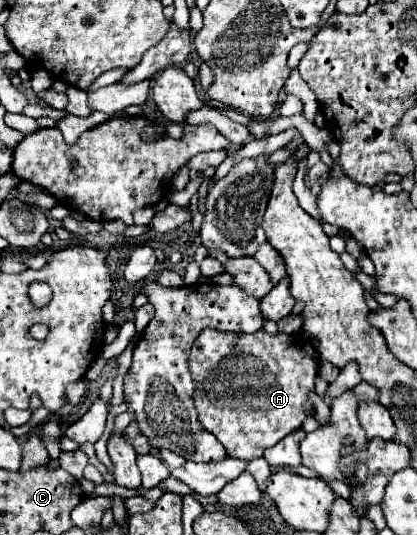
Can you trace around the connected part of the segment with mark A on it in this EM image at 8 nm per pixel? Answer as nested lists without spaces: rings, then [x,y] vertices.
[[[204,330],[190,350],[188,366],[194,380],[194,406],[200,424],[218,438],[228,456],[254,460],[260,458],[266,448],[274,446],[302,426],[306,418],[302,402],[306,402],[308,392],[314,390],[314,380],[318,376],[318,354],[312,342],[284,332],[272,336],[264,330],[258,330],[256,334],[220,334],[216,330]]]

